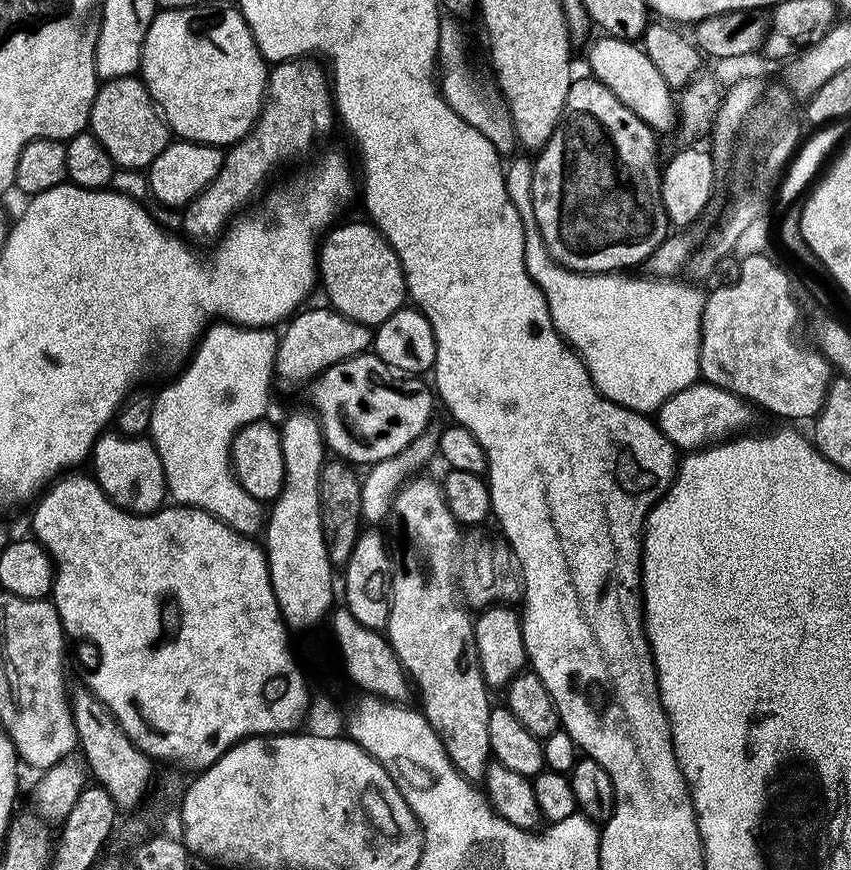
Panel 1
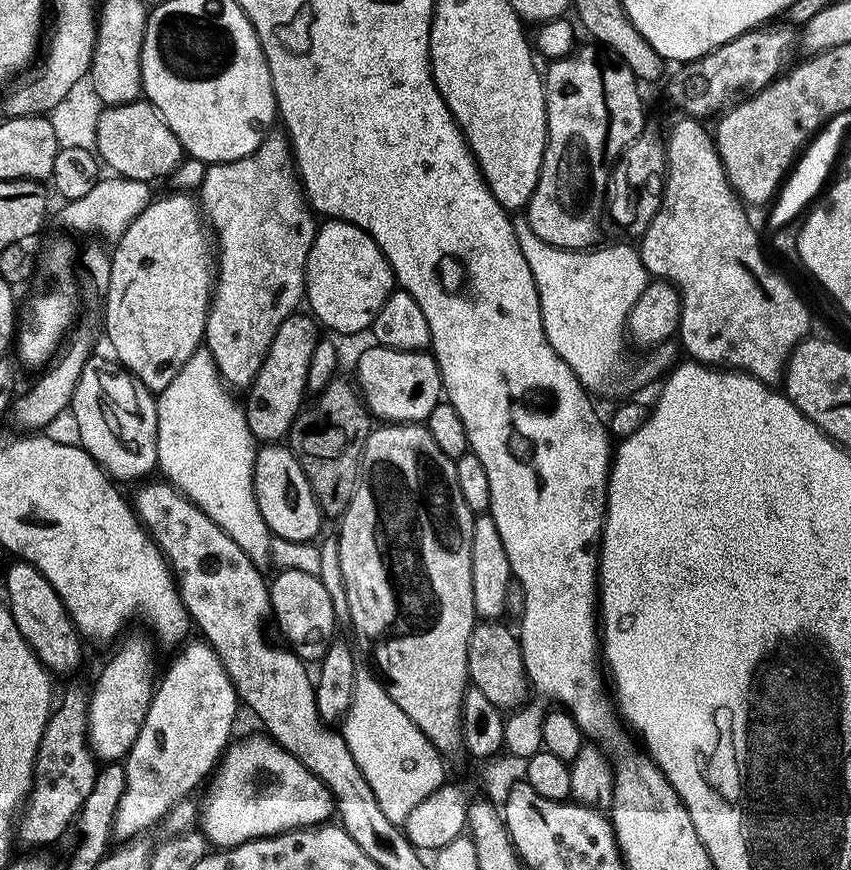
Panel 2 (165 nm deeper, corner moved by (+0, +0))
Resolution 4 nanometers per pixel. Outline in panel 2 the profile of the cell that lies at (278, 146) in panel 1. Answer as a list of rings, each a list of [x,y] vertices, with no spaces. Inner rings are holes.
[[[280,130],[269,131],[258,150],[246,154],[246,158],[207,165],[205,178],[198,189],[198,203],[207,227],[214,233],[216,251],[211,304],[205,320],[202,344],[213,356],[216,370],[224,384],[232,390],[247,390],[251,388],[270,350],[270,342],[274,342],[274,334],[278,334],[281,326],[305,299],[304,272],[318,229],[317,217],[308,207],[304,189],[296,174],[292,145],[288,143],[287,135]]]

